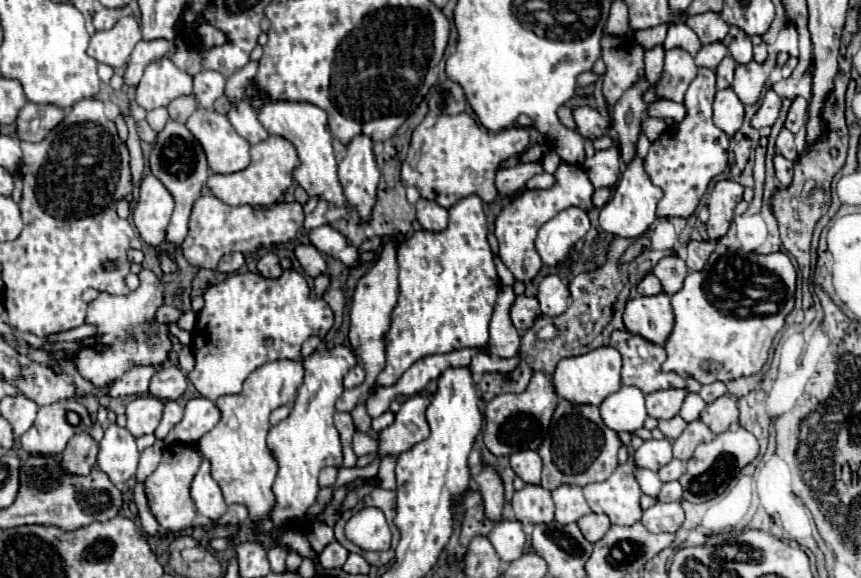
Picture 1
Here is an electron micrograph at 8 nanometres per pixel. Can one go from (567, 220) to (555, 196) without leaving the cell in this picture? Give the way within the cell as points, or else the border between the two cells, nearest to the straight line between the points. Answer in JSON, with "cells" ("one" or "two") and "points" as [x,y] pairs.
{"cells":"two","points":[[535,243],[540,227],[546,221],[552,219],[552,217],[564,211],[564,209],[579,207],[588,212]]}

